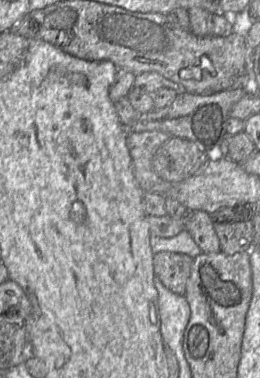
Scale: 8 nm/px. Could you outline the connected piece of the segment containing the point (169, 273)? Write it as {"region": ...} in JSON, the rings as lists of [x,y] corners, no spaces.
{"region":[[[161,251],[154,254],[154,273],[170,291],[186,294],[186,285],[191,276],[194,258],[187,254]]]}

